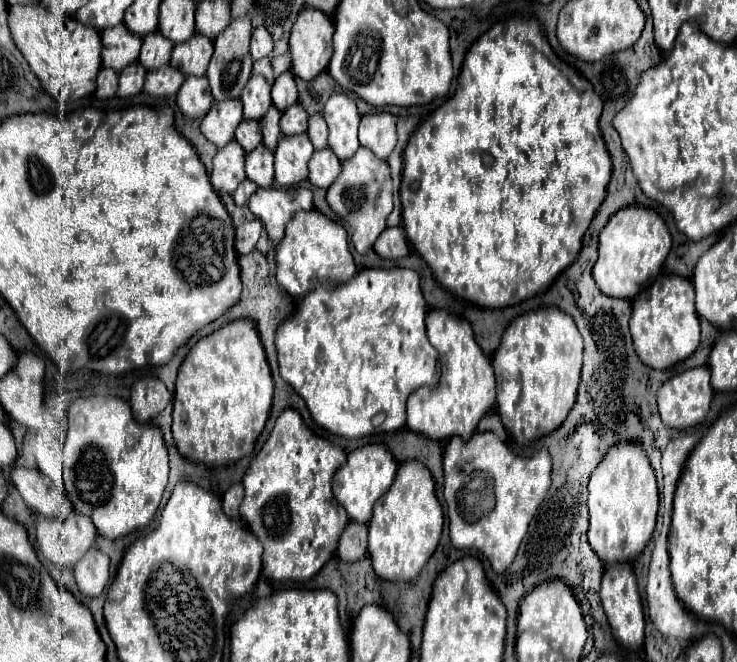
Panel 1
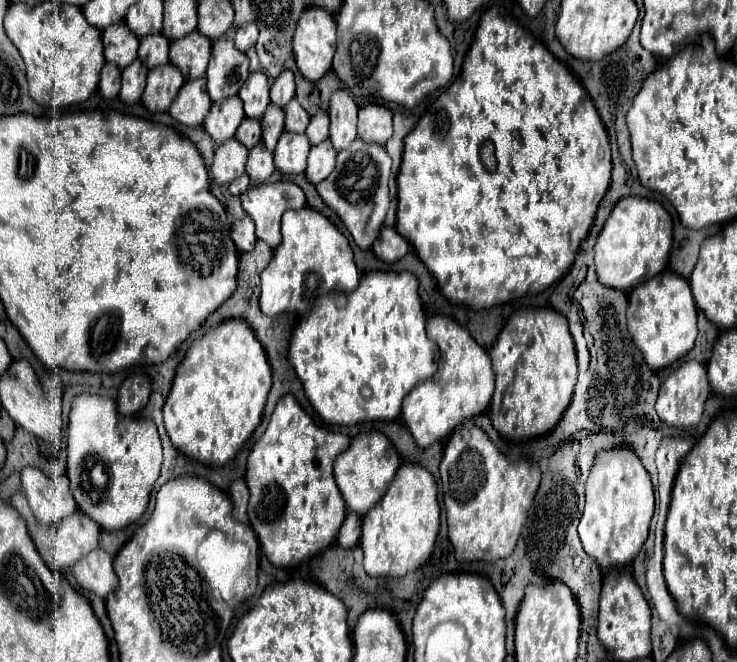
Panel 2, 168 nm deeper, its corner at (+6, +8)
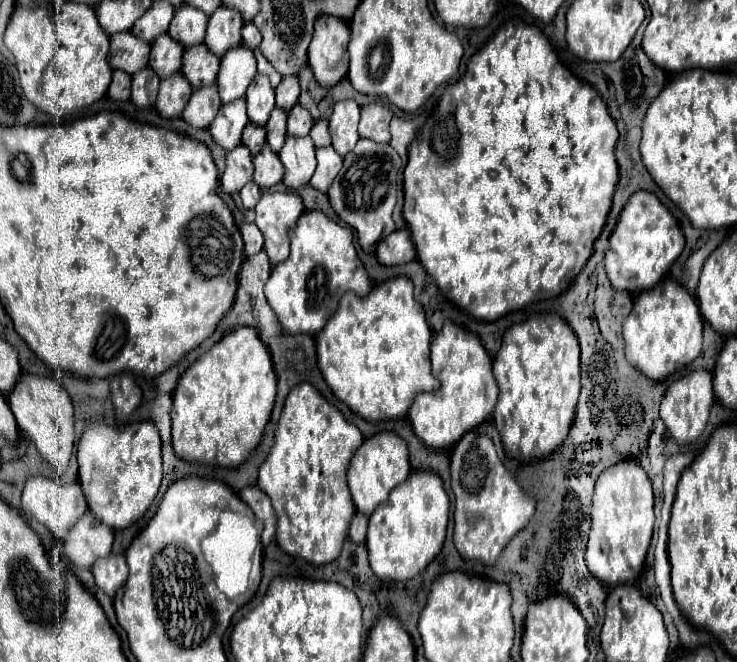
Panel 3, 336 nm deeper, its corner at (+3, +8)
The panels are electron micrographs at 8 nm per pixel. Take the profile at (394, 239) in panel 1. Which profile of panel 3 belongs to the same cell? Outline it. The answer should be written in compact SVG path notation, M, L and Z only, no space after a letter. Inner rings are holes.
M394 230L382 244L378 244L376 258L384 266L400 266L416 260L416 248L406 230Z

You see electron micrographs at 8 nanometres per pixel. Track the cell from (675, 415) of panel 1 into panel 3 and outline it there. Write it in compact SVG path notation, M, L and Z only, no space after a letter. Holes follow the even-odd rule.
M696 370L696 372L682 376L668 388L668 392L660 404L660 416L662 416L662 422L664 422L666 430L670 432L670 436L678 444L686 444L686 442L694 442L704 432L713 404L713 375L708 370Z

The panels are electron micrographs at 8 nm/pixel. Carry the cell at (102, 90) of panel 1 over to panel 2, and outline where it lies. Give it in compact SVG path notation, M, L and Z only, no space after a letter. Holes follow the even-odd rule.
M105 64L99 74L99 92L105 98L115 98L119 94L119 72L121 68L115 68L115 64Z

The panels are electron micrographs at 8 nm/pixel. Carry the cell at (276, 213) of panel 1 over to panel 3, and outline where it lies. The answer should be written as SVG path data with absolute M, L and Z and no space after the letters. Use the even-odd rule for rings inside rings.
M264 192L256 204L256 226L264 234L264 250L276 266L290 254L290 230L304 212L302 200L292 192Z

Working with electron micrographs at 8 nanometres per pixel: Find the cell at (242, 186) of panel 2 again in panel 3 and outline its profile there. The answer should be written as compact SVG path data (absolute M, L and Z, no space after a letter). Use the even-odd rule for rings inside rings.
M248 182L242 190L240 190L240 198L242 198L242 206L246 210L252 210L256 206L256 202L260 200L260 186L254 184L254 182Z

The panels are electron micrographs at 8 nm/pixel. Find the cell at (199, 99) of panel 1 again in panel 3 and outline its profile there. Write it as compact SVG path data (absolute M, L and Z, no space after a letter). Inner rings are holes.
M212 84L206 88L194 90L190 102L184 108L182 118L194 128L208 128L212 124L216 112L220 110L220 106L222 106L222 102L220 102L218 90Z

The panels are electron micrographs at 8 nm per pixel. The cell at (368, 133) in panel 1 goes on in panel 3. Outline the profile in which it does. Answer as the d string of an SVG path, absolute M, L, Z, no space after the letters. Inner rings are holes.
M368 104L362 108L360 112L360 136L362 138L370 138L374 142L386 144L390 142L390 120L392 120L392 112L382 106L382 104Z

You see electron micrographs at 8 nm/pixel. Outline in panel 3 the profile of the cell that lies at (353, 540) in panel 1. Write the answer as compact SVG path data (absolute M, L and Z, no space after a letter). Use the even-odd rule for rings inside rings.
M356 512L352 518L352 524L350 524L350 538L356 544L362 544L366 540L366 528L368 528L368 516Z

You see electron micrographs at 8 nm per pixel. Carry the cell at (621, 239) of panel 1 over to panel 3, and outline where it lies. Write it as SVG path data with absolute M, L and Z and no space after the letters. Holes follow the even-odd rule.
M636 192L622 210L618 224L610 236L610 246L604 256L608 280L614 290L650 290L664 278L682 250L684 234L670 210L652 192Z

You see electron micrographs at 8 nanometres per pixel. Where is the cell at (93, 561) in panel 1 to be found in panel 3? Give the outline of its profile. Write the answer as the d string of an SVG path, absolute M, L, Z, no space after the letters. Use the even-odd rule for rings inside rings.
M110 554L102 560L96 560L92 566L96 586L102 588L108 596L114 596L128 578L128 566L124 554Z

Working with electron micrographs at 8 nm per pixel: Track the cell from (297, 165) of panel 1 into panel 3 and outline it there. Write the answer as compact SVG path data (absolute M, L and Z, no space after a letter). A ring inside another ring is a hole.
M310 136L304 138L286 138L284 148L280 150L280 160L286 168L284 174L284 184L292 190L298 190L302 186L306 186L316 170L316 156L314 156L316 148L314 142L310 140Z

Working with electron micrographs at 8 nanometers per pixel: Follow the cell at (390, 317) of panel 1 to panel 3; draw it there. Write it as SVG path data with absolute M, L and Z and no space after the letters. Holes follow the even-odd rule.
M400 276L374 286L364 298L356 296L354 292L346 292L346 296L342 296L338 312L330 318L324 330L316 334L318 366L336 398L348 404L348 408L360 414L364 420L382 422L404 418L416 394L438 388L438 380L432 376L430 368L430 342L432 330L426 322L422 304L414 300L412 280Z

